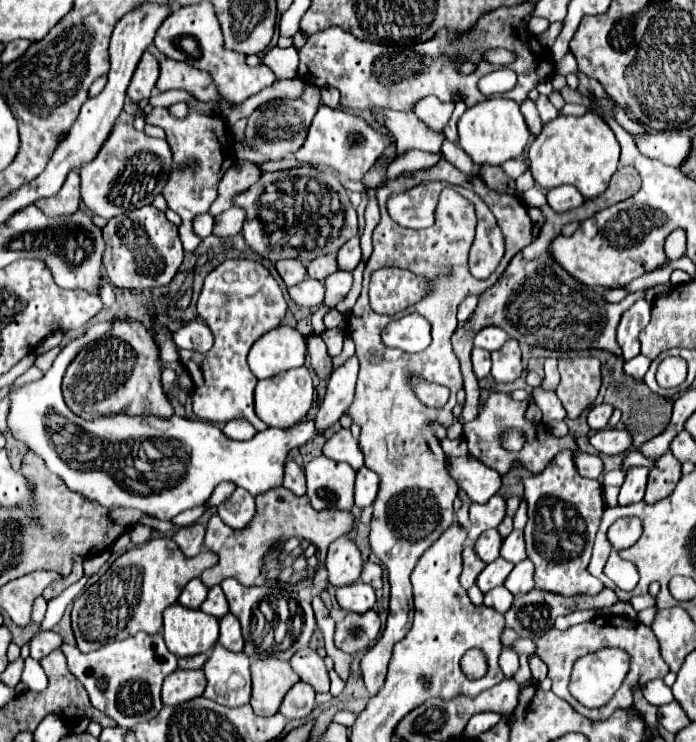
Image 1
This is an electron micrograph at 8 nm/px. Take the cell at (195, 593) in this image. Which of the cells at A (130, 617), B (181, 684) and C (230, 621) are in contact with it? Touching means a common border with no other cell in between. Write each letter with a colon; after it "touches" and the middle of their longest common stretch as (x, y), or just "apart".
A: touches (185, 586)
B: apart
C: apart

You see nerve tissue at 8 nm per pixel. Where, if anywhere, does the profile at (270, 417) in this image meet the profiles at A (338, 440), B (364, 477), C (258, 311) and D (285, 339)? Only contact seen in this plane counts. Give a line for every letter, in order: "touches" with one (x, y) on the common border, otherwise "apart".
A: apart
B: apart
C: touches (254, 406)
D: touches (280, 373)

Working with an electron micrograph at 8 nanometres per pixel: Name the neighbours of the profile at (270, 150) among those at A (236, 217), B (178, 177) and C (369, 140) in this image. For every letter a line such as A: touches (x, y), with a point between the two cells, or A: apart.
A: apart
B: touches (234, 151)
C: touches (308, 129)

